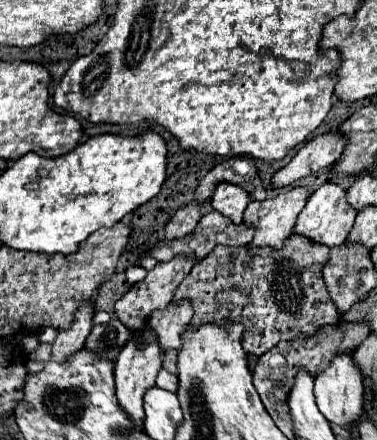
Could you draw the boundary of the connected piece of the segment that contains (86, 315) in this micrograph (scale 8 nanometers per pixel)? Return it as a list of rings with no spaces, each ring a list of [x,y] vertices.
[[[84,302],[82,308],[76,312],[76,318],[72,322],[70,330],[58,330],[54,344],[40,344],[32,354],[32,362],[62,362],[68,360],[74,352],[78,352],[84,346],[84,340],[92,328],[92,316],[94,306],[90,302]]]

